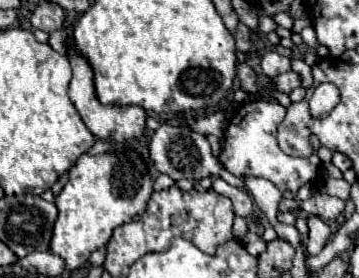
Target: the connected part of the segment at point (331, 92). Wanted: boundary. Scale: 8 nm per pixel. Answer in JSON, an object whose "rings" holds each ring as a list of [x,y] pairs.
{"rings":[[[330,82],[320,84],[320,86],[314,90],[312,98],[310,98],[310,114],[312,114],[312,118],[322,118],[322,116],[326,116],[338,102],[340,102],[340,92],[338,92],[338,88],[336,88],[334,84],[330,84]]]}

